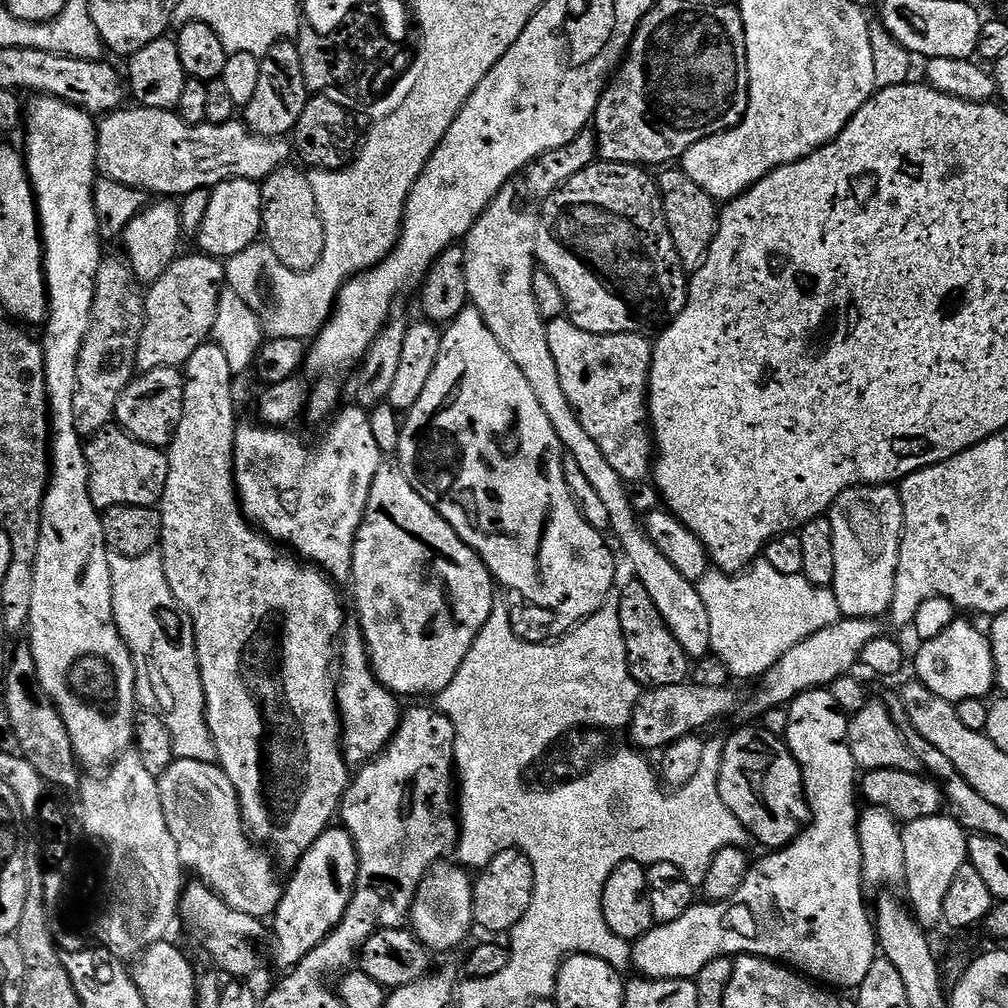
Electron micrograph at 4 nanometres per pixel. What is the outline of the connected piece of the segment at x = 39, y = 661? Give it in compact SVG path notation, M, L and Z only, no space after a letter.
M73 430L66 431L65 436L53 435L50 440L50 479L48 489L44 492L44 505L40 511L40 537L38 538L38 554L34 566L34 594L30 594L30 618L26 629L26 643L32 649L32 661L36 667L35 683L44 691L44 695L56 707L60 721L68 731L68 742L71 751L76 751L76 756L85 764L88 770L102 768L108 770L113 766L118 757L125 751L124 747L131 745L134 740L134 721L138 716L136 700L135 665L131 654L124 644L120 631L116 629L116 620L112 616L112 575L108 569L109 553L104 542L104 526L101 513L94 506L88 493L88 467L84 458L84 444L82 437Z

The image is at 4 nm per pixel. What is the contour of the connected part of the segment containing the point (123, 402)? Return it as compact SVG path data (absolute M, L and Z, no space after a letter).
M159 368L149 372L140 372L139 375L126 385L124 392L117 400L115 423L123 428L128 435L140 444L145 444L157 450L167 449L172 443L174 434L178 430L178 422L182 422L184 409L184 374L180 368Z

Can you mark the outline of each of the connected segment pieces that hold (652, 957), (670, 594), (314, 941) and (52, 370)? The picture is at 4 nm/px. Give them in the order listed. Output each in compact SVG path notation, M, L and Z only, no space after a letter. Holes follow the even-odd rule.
M815 688L809 692L803 692L801 696L796 697L786 708L788 720L786 722L784 741L793 758L798 762L800 771L804 773L804 787L810 809L810 823L787 848L769 851L767 854L764 854L764 857L757 864L755 861L749 867L748 877L742 882L738 894L734 894L729 900L693 903L692 907L686 910L686 914L682 914L682 918L678 918L669 924L656 924L646 935L641 936L639 940L635 941L632 944L631 967L633 969L637 968L640 971L637 973L643 979L691 980L700 973L702 966L706 966L706 962L714 962L714 958L722 958L723 956L735 958L743 954L745 956L760 956L764 960L775 960L795 970L797 973L803 974L807 979L819 982L832 990L844 990L840 988L859 989L860 983L866 978L866 973L870 971L870 966L878 958L877 935L874 931L873 921L870 919L869 909L867 912L866 909L860 908L864 904L863 896L866 888L862 883L862 854L860 850L860 835L858 833L858 807L856 808L856 796L858 800L858 769L847 747L849 717L842 711L837 697L835 695L831 696L830 693L831 691L823 688Z
M509 186L492 199L490 206L474 222L463 241L464 274L471 307L477 308L486 326L501 346L516 362L517 373L524 376L524 384L534 391L538 403L554 426L563 451L578 462L582 474L597 491L605 504L609 529L615 534L635 574L637 583L646 588L651 601L660 612L667 628L683 652L692 660L705 659L714 642L714 621L706 611L703 593L697 585L682 576L672 562L648 538L647 531L638 526L638 514L630 506L626 482L606 462L602 450L580 425L575 410L570 406L558 378L558 368L550 352L547 323L534 306L534 278L538 271L536 230L538 216L520 205L520 196Z
M332 826L306 850L293 874L283 885L284 893L271 917L270 932L276 935L276 964L283 970L295 968L314 946L321 944L346 914L356 888L356 847L343 827Z
M36 96L31 100L24 112L24 156L36 199L48 292L48 316L42 326L44 334L40 345L48 390L55 394L50 400L50 412L55 427L57 424L67 429L72 418L69 397L77 389L79 352L91 322L97 272L104 261L104 246L97 232L93 202L93 186L98 179L98 126L91 113L64 100L52 96ZM56 392L60 396L56 396Z

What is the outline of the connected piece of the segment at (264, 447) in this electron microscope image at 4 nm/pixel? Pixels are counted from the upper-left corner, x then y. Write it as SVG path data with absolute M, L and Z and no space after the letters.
M341 407L323 429L324 437L313 444L299 440L292 430L283 427L267 427L260 422L237 423L232 451L232 475L236 478L236 495L244 516L269 540L280 546L289 544L301 561L311 562L336 582L351 577L355 538L366 514L371 484L382 465L374 430L370 430L369 413L363 407L351 407Z

